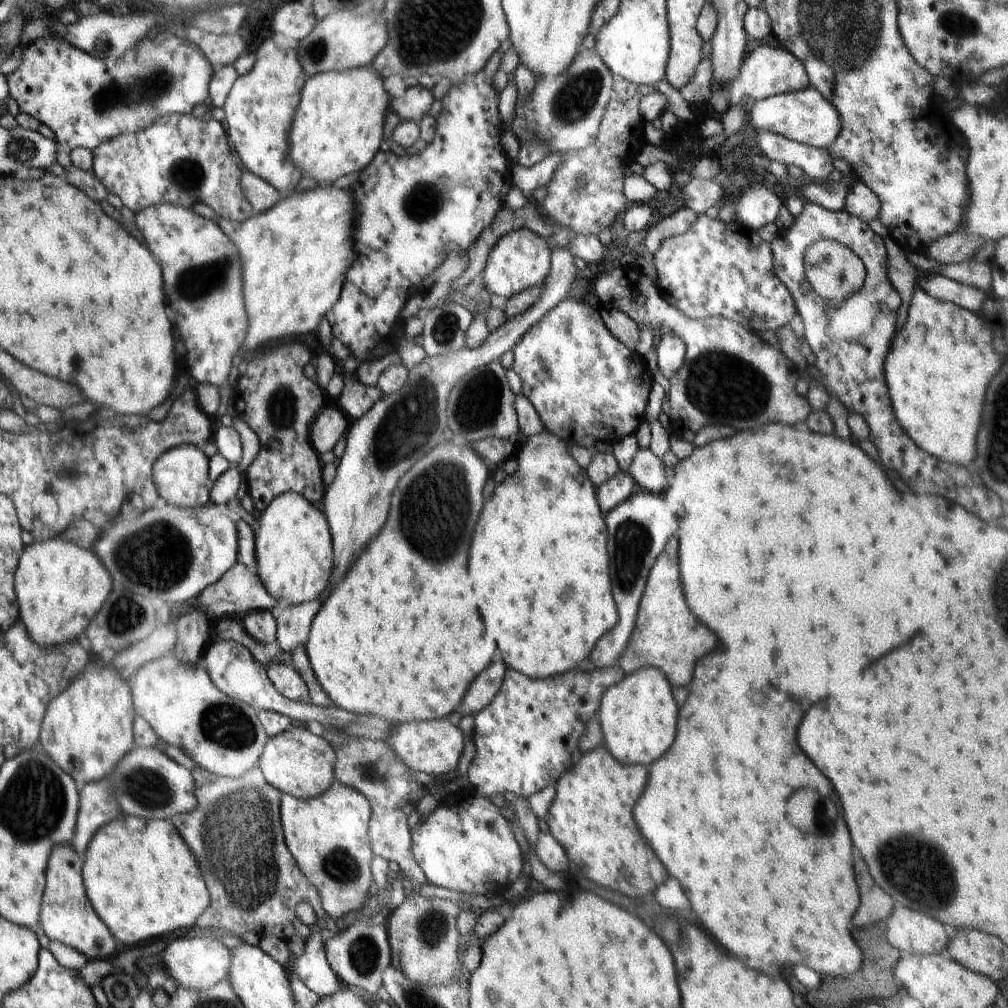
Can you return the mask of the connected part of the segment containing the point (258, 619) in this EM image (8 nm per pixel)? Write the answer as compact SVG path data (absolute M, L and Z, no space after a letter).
M255 610L244 616L242 623L246 634L261 647L277 648L275 612Z

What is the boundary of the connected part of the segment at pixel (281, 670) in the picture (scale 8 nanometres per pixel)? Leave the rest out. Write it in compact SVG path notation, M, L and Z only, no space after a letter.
M274 660L267 666L267 675L276 687L276 690L278 690L282 696L288 698L288 700L301 703L309 702L307 684L298 674L294 666L280 664Z

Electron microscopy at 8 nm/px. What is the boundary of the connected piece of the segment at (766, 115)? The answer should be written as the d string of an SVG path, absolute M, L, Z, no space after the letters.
M812 86L801 91L755 100L750 110L750 120L756 132L767 130L819 149L829 148L829 144L838 136L842 122L832 103Z

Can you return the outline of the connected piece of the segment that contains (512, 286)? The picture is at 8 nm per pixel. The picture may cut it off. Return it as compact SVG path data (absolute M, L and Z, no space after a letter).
M530 229L510 231L497 240L487 256L482 271L485 288L509 299L527 288L542 283L551 267L551 252L546 239L541 239Z

